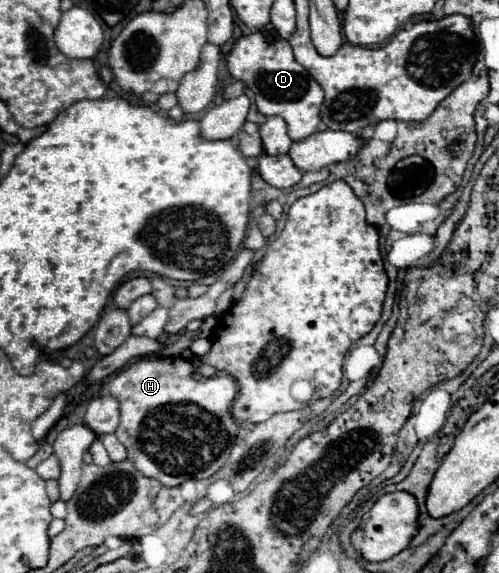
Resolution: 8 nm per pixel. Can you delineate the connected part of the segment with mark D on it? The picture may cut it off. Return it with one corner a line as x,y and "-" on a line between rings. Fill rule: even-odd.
261,31
241,37
235,43
233,51
229,53
227,69
233,75
233,79
243,81
255,93
259,113
263,113
267,117
281,115
289,123
289,137
293,141
303,141
321,129
319,109
323,103
323,89
295,61
289,41
277,37
277,43
273,47
269,47
269,43
265,43
265,37
261,35

